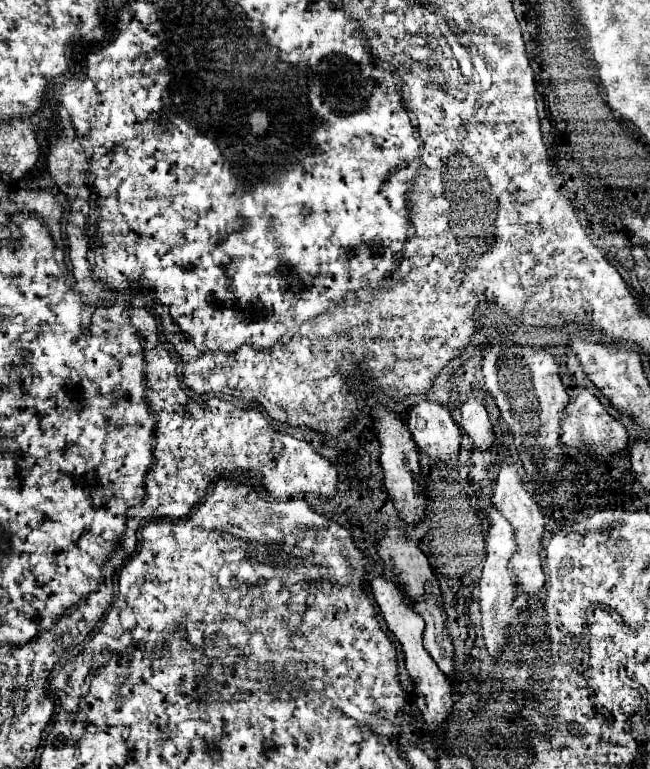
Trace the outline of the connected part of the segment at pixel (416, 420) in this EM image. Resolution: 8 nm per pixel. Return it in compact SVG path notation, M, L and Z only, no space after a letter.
M434 400L414 404L408 412L408 428L416 446L422 448L432 460L448 464L456 462L462 434L444 404Z

